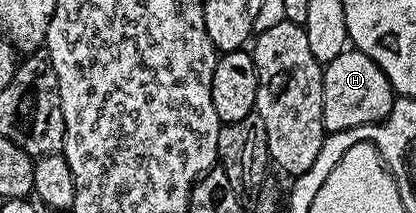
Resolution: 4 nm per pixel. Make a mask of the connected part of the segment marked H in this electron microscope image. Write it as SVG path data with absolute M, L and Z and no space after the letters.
M348 47L341 55L337 55L337 59L326 62L323 70L321 119L328 134L382 123L390 115L396 100L397 94L392 89L385 71L381 71L381 67L377 67L377 63L359 49Z

